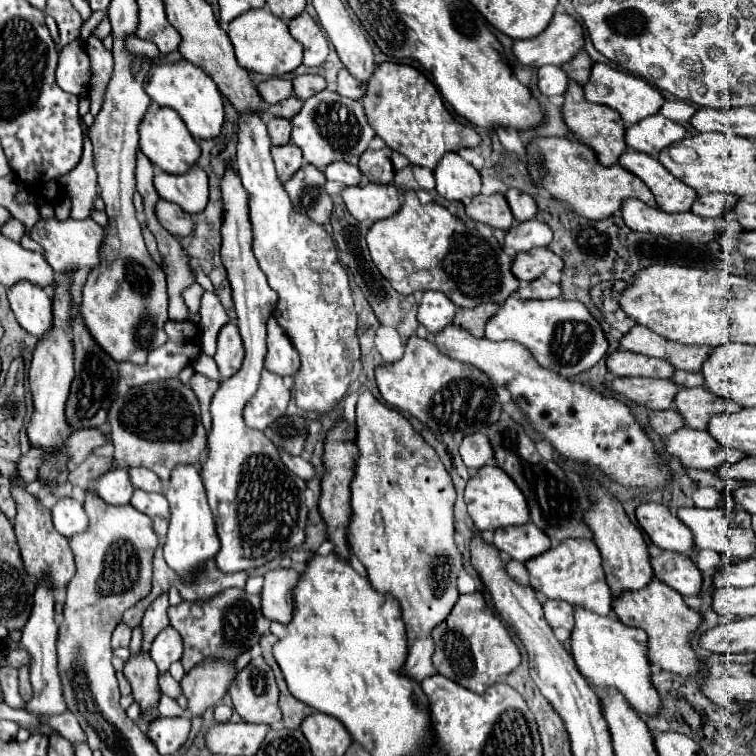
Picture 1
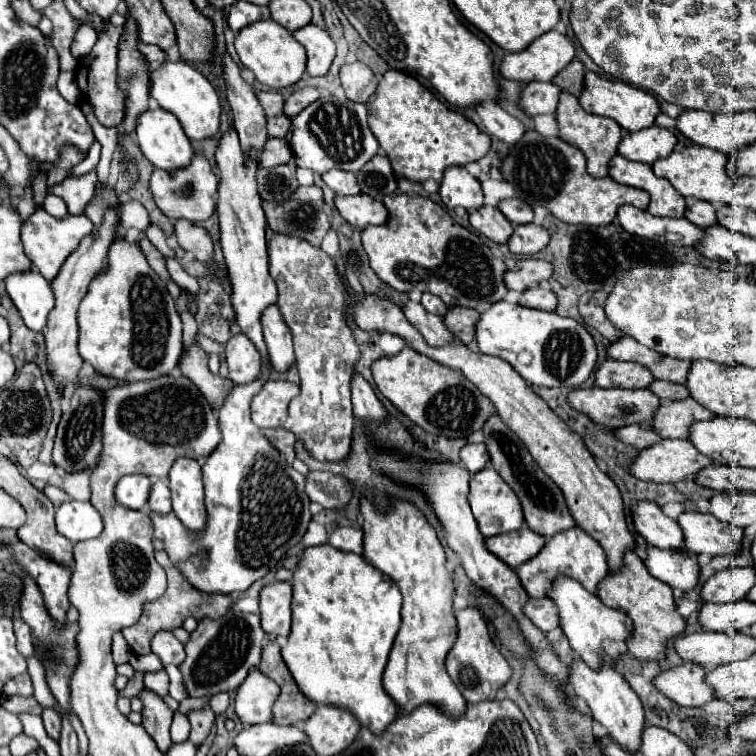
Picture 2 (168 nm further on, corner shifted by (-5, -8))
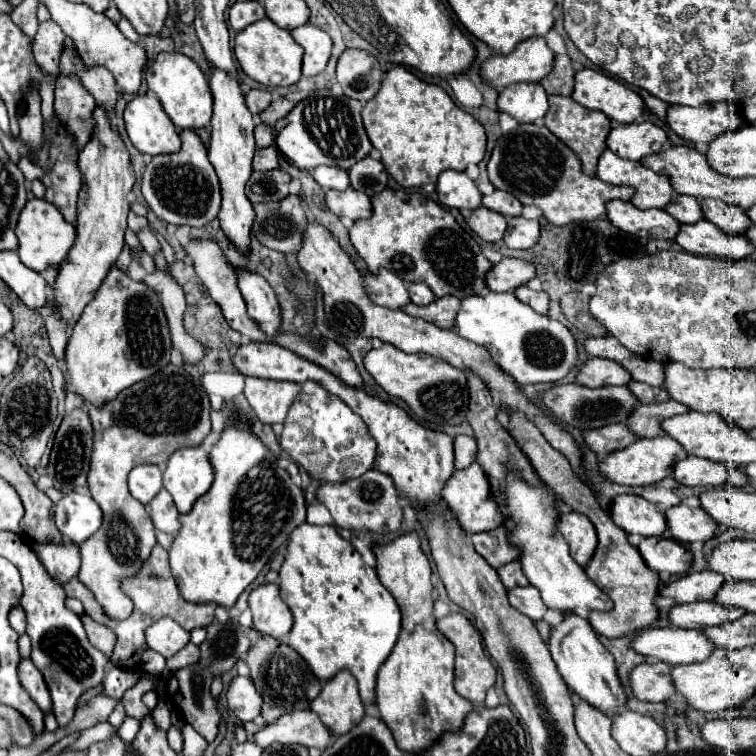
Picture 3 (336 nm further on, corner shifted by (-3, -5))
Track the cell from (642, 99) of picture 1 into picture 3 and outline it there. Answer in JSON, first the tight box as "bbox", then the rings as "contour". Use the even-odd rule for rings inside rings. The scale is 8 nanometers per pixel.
{"bbox":[572,68,644,124],"contour":[[[584,68],[574,74],[572,98],[590,110],[604,112],[618,124],[634,122],[638,116],[642,116],[644,106],[636,92],[592,68]]]}

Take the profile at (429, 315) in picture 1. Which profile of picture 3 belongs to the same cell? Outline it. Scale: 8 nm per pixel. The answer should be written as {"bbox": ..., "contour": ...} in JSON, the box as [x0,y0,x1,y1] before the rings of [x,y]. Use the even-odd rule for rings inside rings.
{"bbox":[408,284,434,306],"contour":[[[408,284],[408,294],[410,294],[412,302],[418,306],[426,306],[434,300],[432,290],[428,290],[428,286],[424,286],[424,284]]]}

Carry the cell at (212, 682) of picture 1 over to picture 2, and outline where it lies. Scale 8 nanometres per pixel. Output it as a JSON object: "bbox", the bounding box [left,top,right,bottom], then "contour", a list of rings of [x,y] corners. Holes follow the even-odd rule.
{"bbox":[188,705,214,745],"contour":[[[206,705],[206,707],[202,707],[202,709],[194,709],[194,711],[190,711],[188,713],[188,719],[190,719],[190,723],[192,723],[192,731],[190,731],[190,741],[194,741],[196,745],[200,745],[206,737],[208,737],[208,733],[210,733],[210,729],[212,729],[212,725],[214,725],[214,711],[210,709],[210,705]]]}

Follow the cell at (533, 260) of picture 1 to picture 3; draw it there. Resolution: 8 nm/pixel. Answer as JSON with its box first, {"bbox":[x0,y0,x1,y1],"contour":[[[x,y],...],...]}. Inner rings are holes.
{"bbox":[486,258,536,292],"contour":[[[502,258],[486,274],[486,286],[492,292],[512,292],[536,276],[536,268],[530,262],[516,258]]]}

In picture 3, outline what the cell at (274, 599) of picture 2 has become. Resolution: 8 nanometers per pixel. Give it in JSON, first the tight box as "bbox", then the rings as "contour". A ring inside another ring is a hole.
{"bbox":[248,584,292,638],"contour":[[[262,584],[248,596],[254,628],[272,638],[284,638],[292,628],[292,612],[280,598],[276,584]]]}

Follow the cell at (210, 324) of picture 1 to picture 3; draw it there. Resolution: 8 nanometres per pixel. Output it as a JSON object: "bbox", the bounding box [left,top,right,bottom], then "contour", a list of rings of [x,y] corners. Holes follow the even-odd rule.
{"bbox":[138,228,160,256],"contour":[[[142,228],[142,230],[138,230],[138,240],[140,240],[140,244],[146,248],[146,252],[152,256],[154,252],[158,252],[160,250],[160,244],[158,244],[158,240],[156,240],[156,236],[154,236],[154,232],[152,230],[148,230],[148,228]]]}

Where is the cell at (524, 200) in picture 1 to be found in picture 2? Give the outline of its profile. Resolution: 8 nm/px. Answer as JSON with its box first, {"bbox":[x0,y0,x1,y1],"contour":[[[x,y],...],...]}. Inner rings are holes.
{"bbox":[498,199,534,225],"contour":[[[504,199],[504,201],[500,201],[498,209],[500,209],[514,225],[522,225],[522,223],[526,225],[526,223],[532,223],[532,219],[534,219],[532,207],[530,207],[526,201],[522,201],[522,199]]]}

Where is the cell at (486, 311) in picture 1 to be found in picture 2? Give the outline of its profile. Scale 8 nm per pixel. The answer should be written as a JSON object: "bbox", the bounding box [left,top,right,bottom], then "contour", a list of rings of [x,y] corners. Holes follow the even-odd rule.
{"bbox":[444,307,478,347],"contour":[[[452,307],[448,315],[444,317],[444,323],[448,329],[460,337],[462,343],[468,347],[474,347],[474,325],[478,323],[478,311],[468,309],[468,307]]]}

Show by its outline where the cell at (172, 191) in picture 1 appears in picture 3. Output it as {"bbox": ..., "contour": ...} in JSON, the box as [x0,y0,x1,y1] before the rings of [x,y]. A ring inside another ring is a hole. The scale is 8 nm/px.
{"bbox":[142,130,220,228],"contour":[[[182,130],[180,138],[182,148],[178,152],[154,156],[146,164],[142,176],[142,196],[158,218],[176,226],[188,224],[202,228],[220,212],[220,184],[200,136],[194,130]]]}

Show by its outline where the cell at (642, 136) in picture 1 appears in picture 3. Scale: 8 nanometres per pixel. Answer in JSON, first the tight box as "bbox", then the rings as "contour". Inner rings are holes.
{"bbox":[606,122,666,160],"contour":[[[632,122],[612,128],[606,144],[612,152],[628,160],[642,160],[648,154],[656,154],[666,144],[666,132],[650,122]]]}

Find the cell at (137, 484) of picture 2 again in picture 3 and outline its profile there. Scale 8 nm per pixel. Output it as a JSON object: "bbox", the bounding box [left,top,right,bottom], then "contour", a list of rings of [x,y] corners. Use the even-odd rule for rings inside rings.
{"bbox":[128,464,162,504],"contour":[[[156,464],[136,466],[128,476],[128,488],[136,500],[148,504],[162,490],[162,468]]]}

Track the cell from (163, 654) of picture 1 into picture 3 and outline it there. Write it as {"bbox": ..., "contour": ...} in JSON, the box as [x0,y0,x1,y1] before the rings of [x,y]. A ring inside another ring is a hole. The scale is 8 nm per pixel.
{"bbox":[146,618,190,658],"contour":[[[160,618],[146,630],[146,642],[164,658],[172,658],[190,642],[190,634],[172,618]]]}

